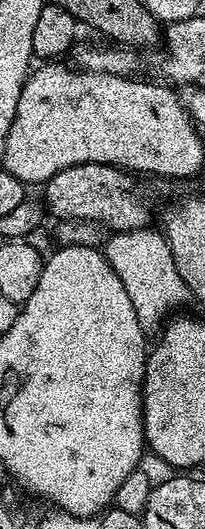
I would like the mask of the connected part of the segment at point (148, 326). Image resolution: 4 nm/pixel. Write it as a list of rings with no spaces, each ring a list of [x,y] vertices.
[[[152,227],[131,229],[125,233],[113,232],[105,240],[102,252],[110,267],[114,267],[114,275],[122,279],[122,287],[126,287],[130,303],[134,303],[134,315],[138,315],[138,323],[144,330],[159,330],[165,320],[164,312],[171,305],[189,300],[188,288],[186,283],[182,283],[182,275],[178,275],[178,267],[174,267],[174,255],[170,255],[163,232],[156,230],[155,233]]]

